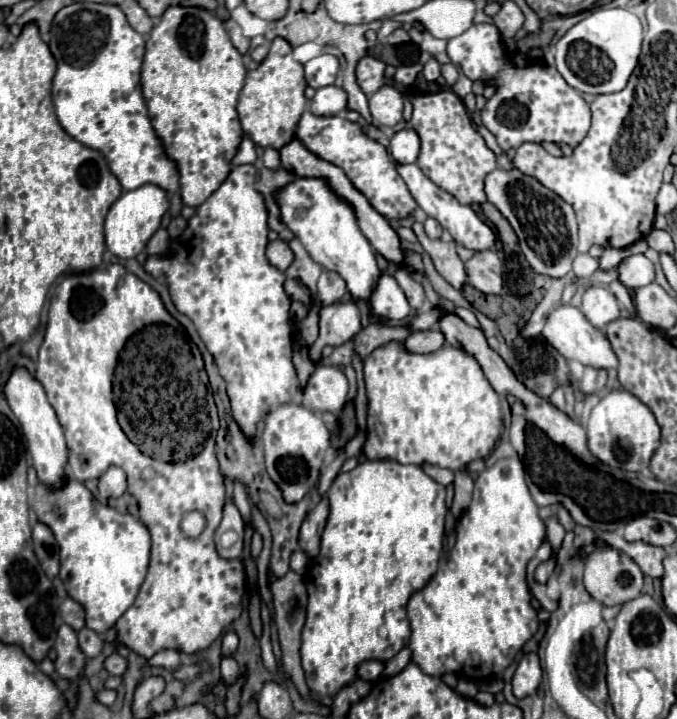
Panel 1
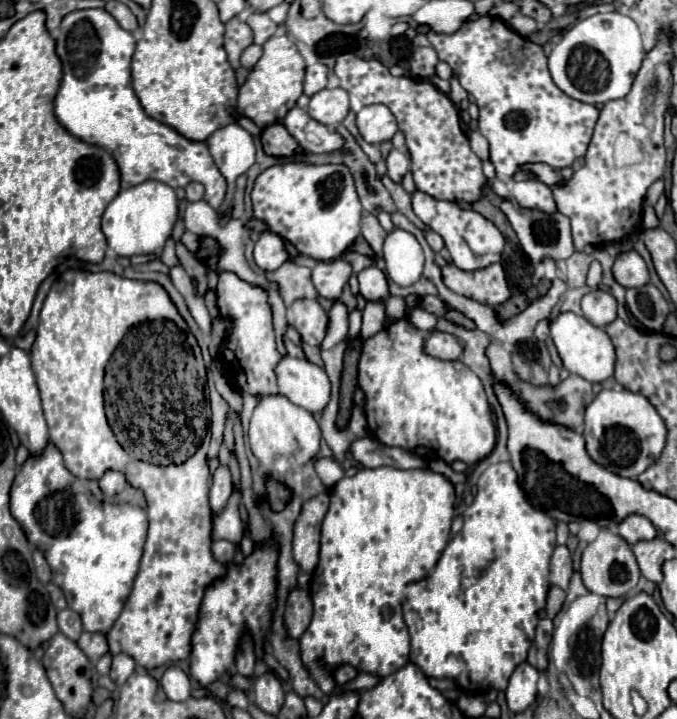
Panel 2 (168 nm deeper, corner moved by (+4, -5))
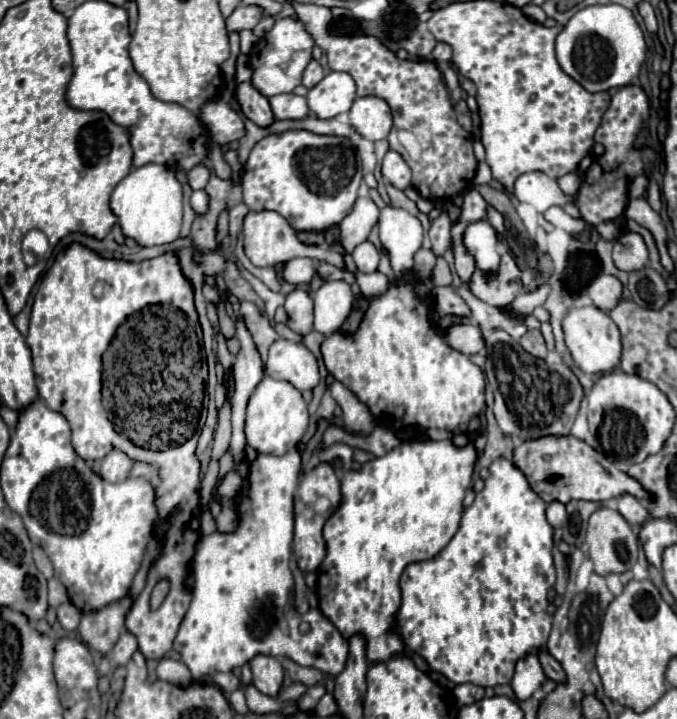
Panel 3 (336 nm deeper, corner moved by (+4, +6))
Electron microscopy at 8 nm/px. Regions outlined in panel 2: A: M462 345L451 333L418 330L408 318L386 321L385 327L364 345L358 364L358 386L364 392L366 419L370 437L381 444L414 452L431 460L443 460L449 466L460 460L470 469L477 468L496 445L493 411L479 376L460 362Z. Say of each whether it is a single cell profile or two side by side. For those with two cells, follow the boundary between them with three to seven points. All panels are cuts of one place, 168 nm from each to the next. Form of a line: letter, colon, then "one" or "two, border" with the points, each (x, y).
A: two, border (427, 333), (423, 342), (423, 348), (427, 353), (440, 359), (457, 359)

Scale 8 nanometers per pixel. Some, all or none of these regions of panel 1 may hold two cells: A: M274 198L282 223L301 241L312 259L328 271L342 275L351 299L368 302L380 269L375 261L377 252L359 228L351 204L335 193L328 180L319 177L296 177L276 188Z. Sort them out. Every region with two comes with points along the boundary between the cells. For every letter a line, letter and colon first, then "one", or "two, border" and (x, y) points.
A: one

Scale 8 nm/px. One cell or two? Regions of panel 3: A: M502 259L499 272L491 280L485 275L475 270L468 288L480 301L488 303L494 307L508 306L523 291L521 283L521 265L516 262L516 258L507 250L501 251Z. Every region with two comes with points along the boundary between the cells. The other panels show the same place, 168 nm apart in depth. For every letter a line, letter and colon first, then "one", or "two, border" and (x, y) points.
A: one

